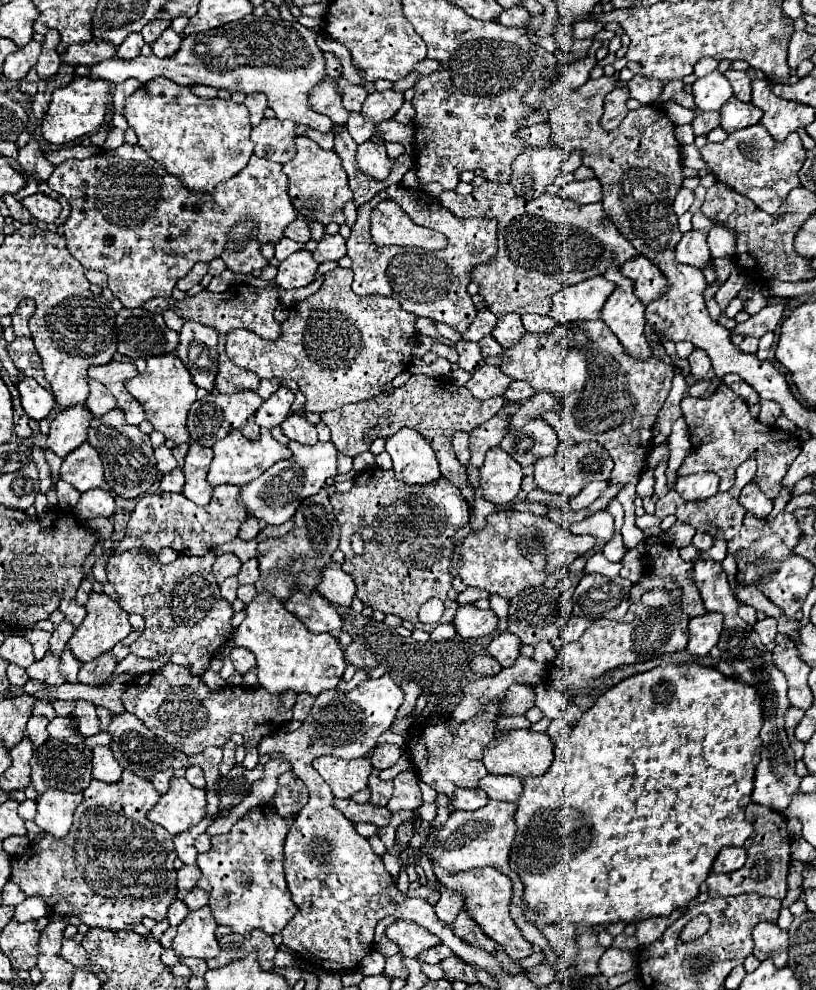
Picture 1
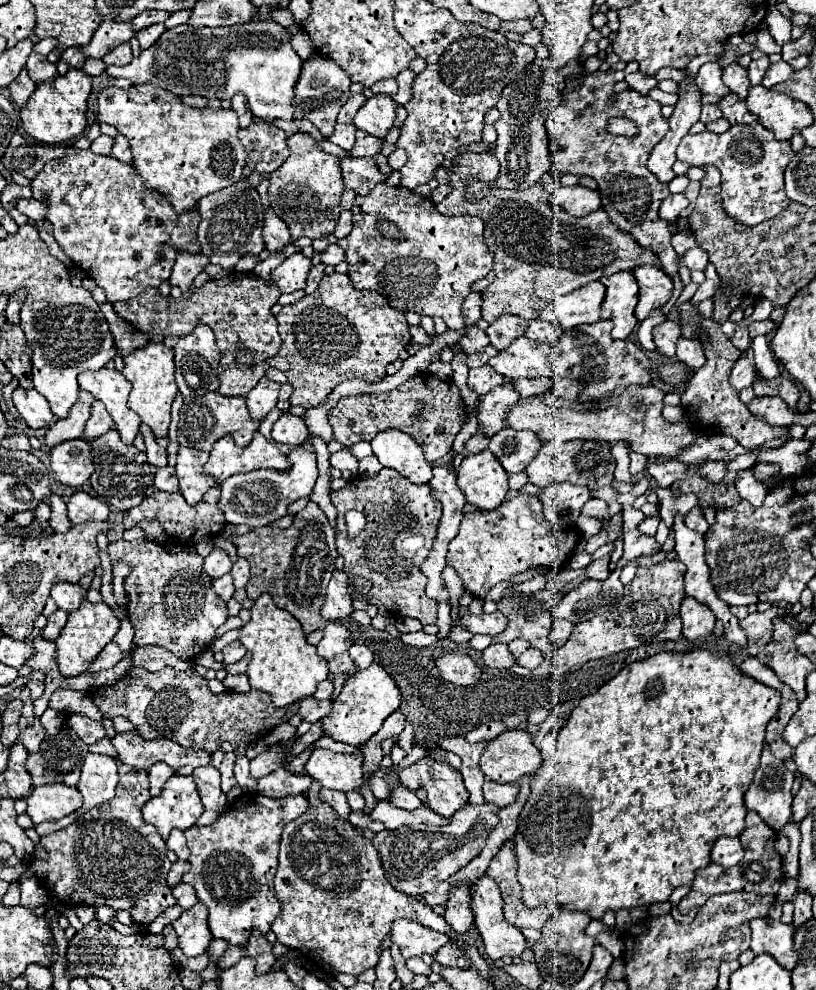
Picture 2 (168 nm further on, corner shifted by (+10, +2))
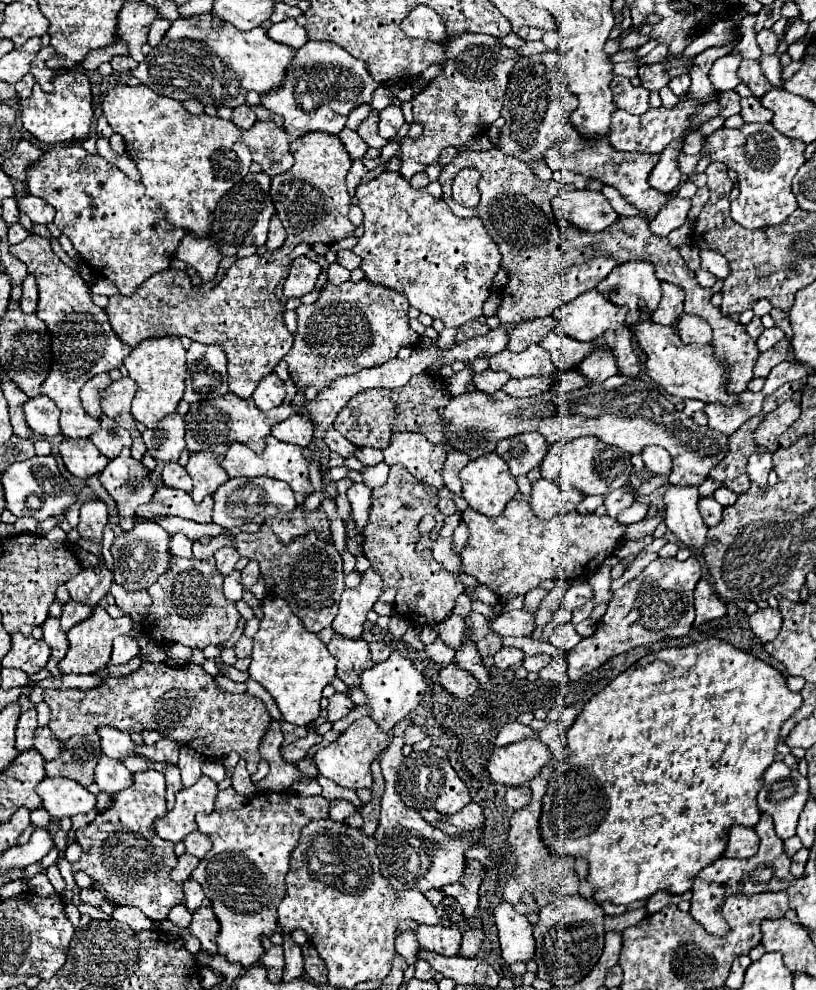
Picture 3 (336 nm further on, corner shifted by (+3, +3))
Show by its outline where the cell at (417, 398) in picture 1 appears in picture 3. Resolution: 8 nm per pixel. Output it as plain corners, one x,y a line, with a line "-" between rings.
417,374
403,388
375,388
355,394
347,406
339,412
333,428
341,432
353,446
371,446
385,450
389,446
391,432
419,432
435,444
443,444
443,424
439,420
437,408
449,402
451,394
447,392
441,376

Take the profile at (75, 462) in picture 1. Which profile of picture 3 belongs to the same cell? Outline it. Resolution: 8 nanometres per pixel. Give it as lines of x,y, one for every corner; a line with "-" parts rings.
63,438
59,444
59,454
65,462
65,468
77,478
89,478
93,474
103,472
107,466
107,458
91,444
89,438

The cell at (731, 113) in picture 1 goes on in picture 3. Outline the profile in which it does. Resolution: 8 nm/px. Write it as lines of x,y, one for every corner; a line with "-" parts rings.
741,98
741,116
745,122
771,122
773,114
761,106
759,98

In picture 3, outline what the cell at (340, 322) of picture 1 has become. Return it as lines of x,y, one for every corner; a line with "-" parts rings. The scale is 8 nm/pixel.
367,280
323,286
317,302
309,306
301,304
297,308
299,330
293,338
293,348
285,356
297,388
305,390
307,386
315,386
317,390
323,390
339,376
381,366
395,358
399,348
419,344
419,334
409,328
407,308
409,302
401,292

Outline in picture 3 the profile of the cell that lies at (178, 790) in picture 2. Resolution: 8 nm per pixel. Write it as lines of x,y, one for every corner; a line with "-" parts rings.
201,776
191,788
183,788
177,794
175,808
155,822
157,834
163,840
181,842
189,832
197,830
195,814
211,814
215,810
217,792
217,784
207,776

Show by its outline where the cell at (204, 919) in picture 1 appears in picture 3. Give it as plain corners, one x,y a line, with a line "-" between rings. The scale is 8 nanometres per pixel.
205,898
203,904
199,906
199,910
193,912
193,922
189,926
191,934
197,936
201,940
201,950
215,954
217,952
217,944
215,938
219,934
219,920
211,908
211,900

